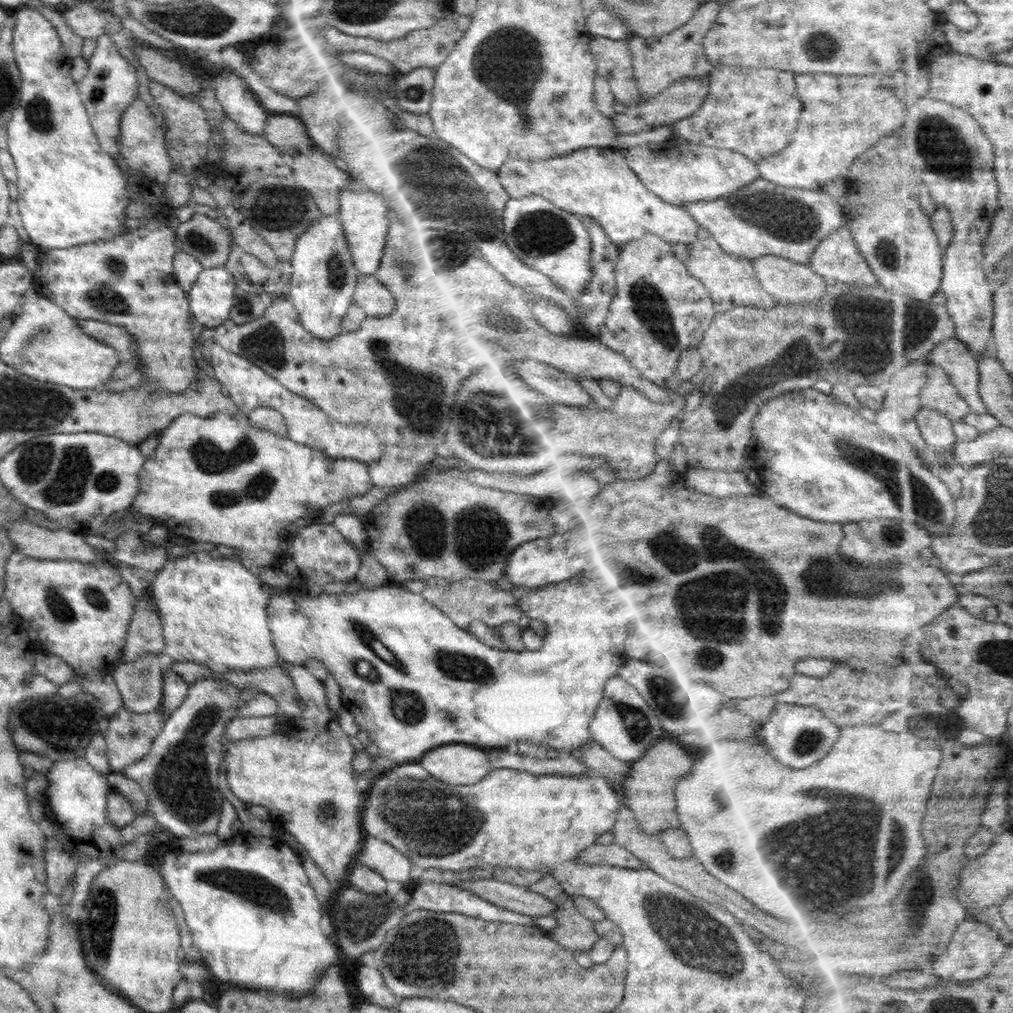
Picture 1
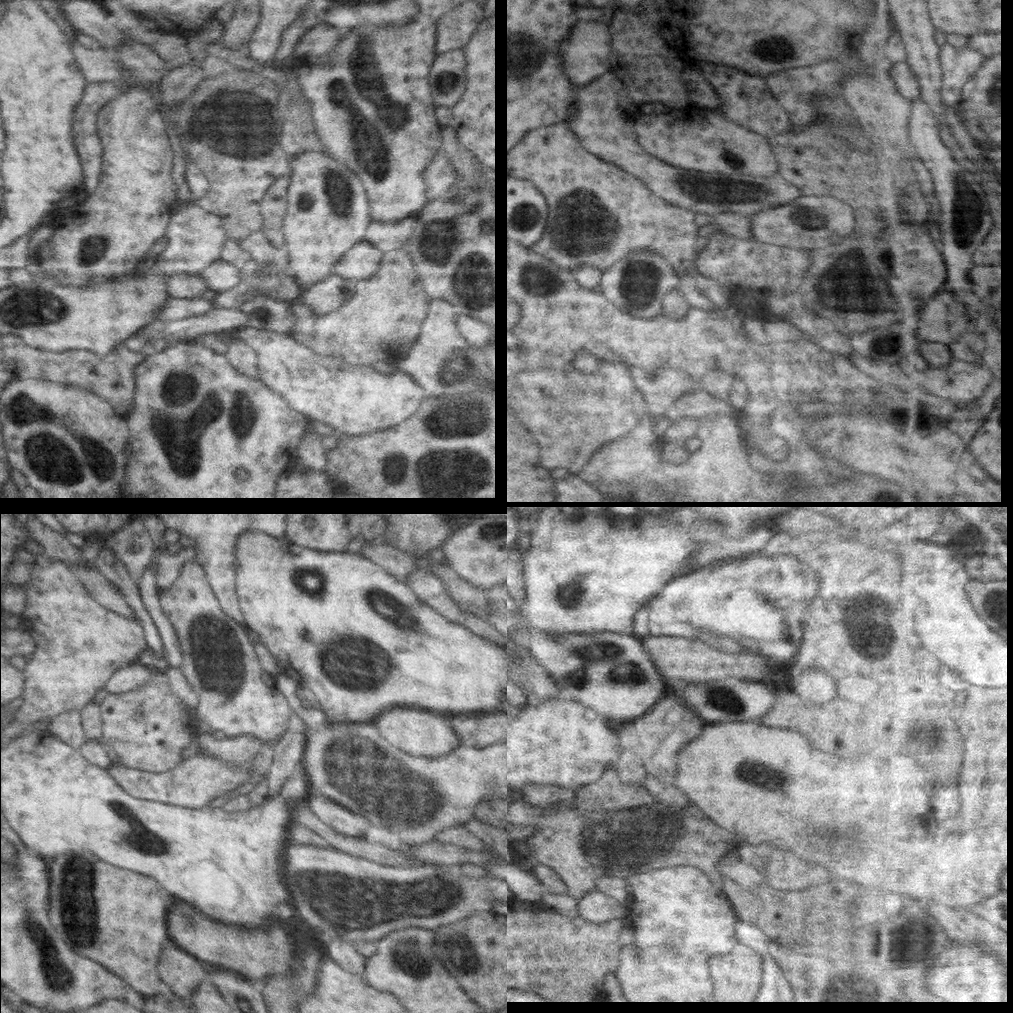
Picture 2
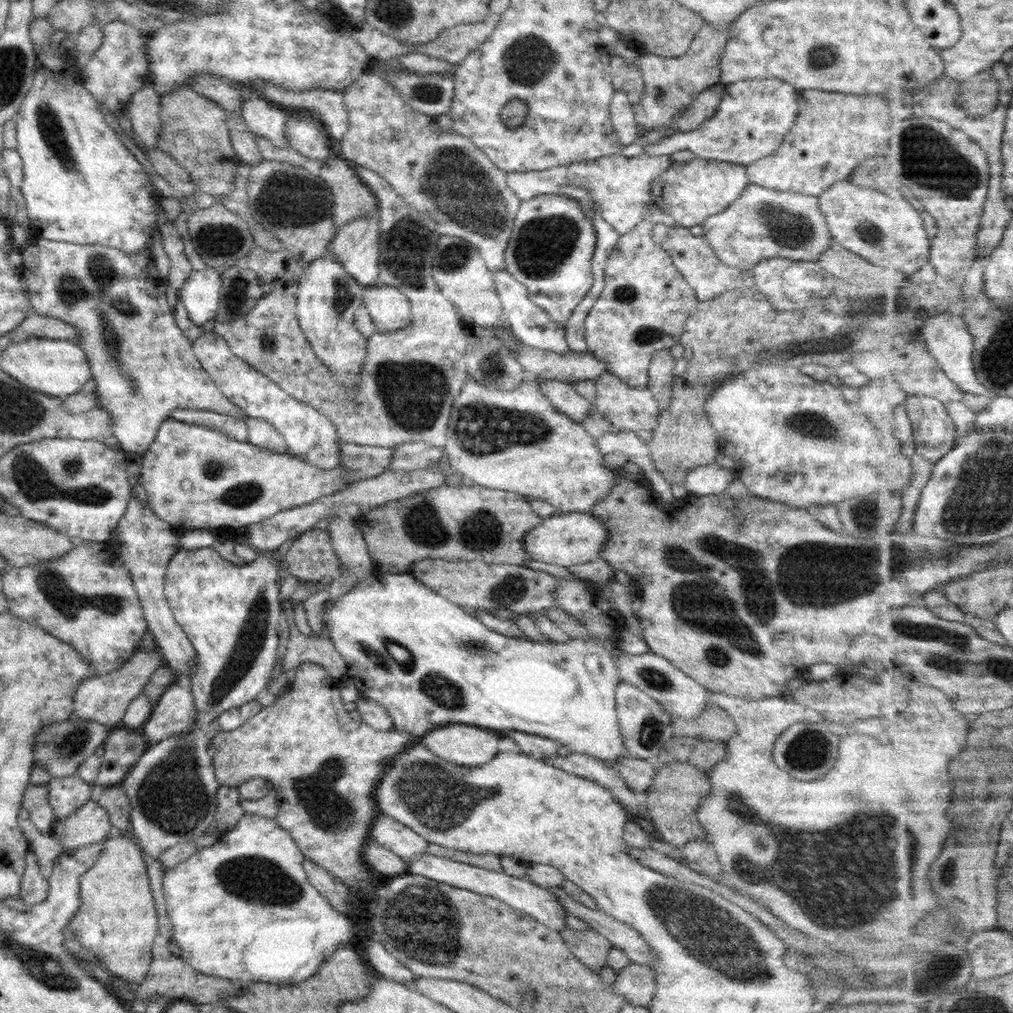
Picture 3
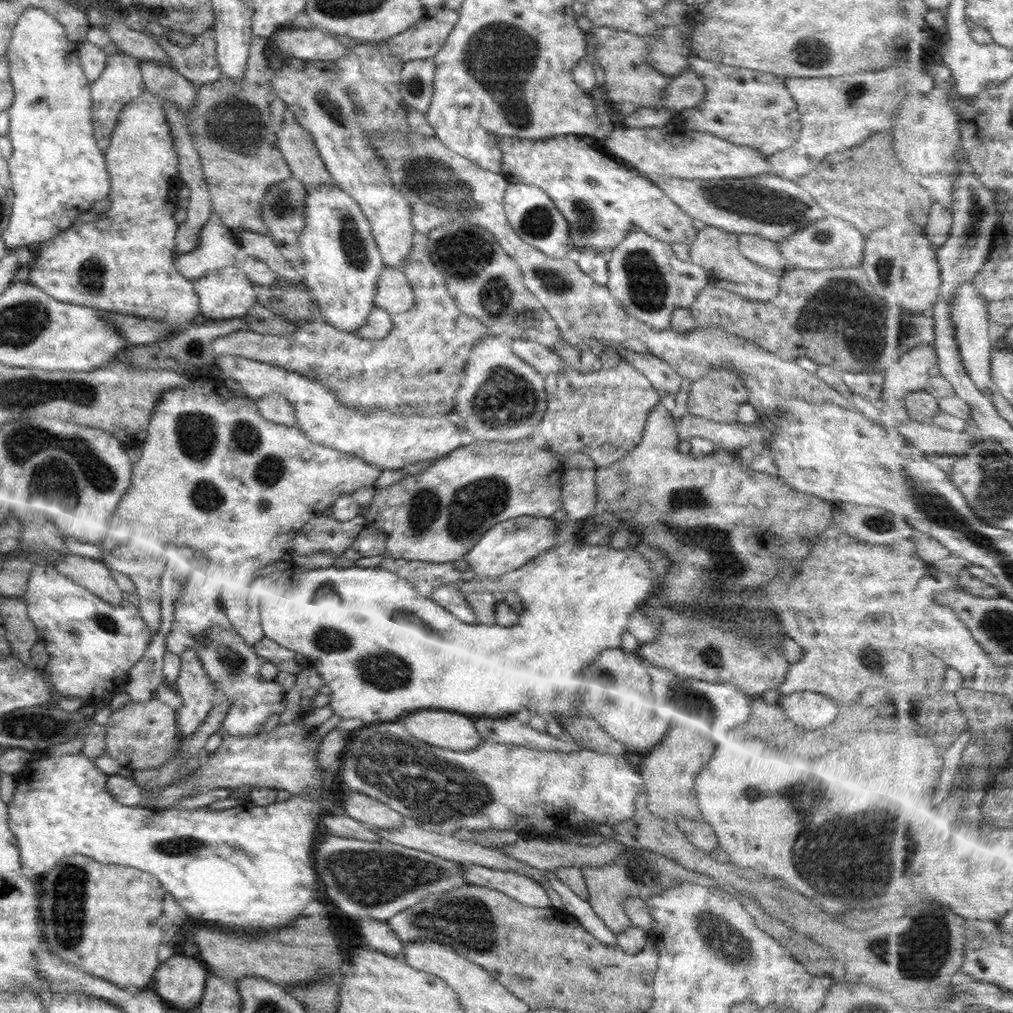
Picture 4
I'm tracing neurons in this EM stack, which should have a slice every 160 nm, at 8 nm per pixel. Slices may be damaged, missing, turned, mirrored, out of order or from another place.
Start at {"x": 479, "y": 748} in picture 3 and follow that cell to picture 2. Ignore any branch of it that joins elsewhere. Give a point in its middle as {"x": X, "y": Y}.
{"x": 418, "y": 732}

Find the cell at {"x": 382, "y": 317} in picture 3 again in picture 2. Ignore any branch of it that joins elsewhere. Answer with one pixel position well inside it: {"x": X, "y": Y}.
{"x": 360, "y": 263}

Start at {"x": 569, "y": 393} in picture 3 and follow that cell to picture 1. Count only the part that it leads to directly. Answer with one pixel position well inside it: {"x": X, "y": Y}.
{"x": 558, "y": 386}

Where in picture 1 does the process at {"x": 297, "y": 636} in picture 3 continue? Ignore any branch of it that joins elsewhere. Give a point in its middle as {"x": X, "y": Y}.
{"x": 276, "y": 683}

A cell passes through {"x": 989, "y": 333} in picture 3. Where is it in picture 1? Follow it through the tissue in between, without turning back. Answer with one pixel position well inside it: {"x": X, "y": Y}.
{"x": 999, "y": 390}

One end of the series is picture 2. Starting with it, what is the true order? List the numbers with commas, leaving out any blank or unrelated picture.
2, 4, 1, 3

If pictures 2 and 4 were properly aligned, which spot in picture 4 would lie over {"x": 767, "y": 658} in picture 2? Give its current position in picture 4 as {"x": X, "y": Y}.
{"x": 766, "y": 667}

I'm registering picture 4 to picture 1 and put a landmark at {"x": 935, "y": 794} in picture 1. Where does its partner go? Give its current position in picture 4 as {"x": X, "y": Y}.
{"x": 936, "y": 786}

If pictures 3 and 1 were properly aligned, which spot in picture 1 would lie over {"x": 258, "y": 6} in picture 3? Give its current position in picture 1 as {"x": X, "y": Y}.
{"x": 240, "y": 20}

